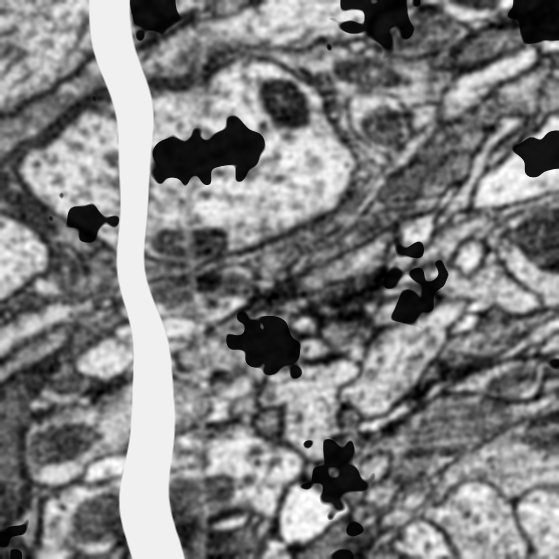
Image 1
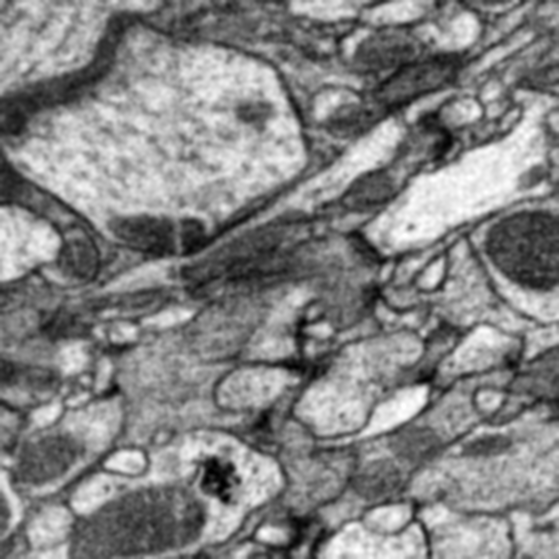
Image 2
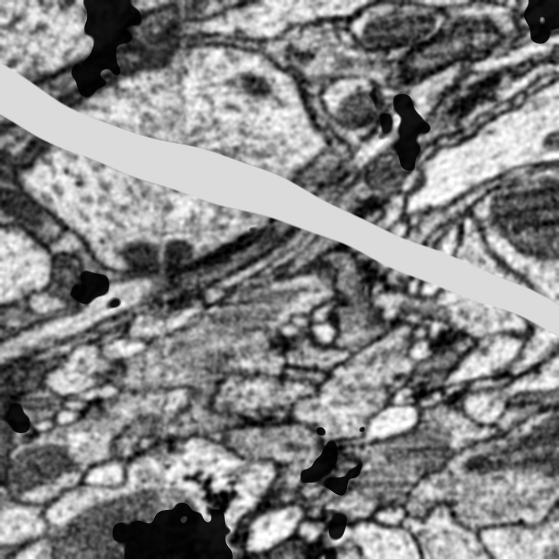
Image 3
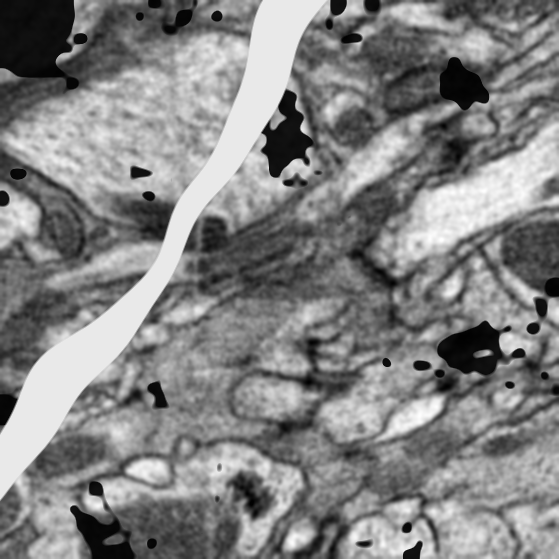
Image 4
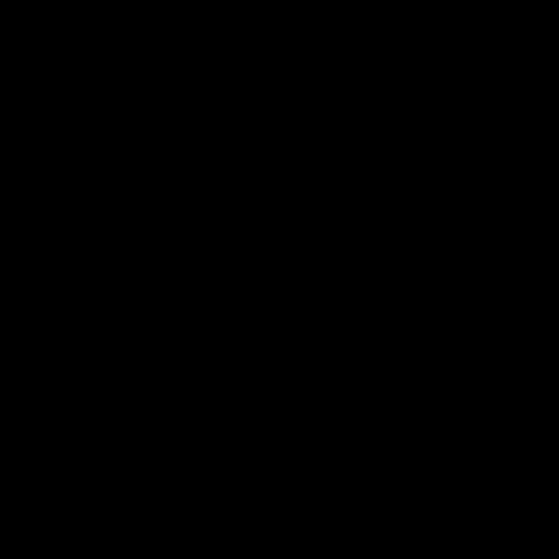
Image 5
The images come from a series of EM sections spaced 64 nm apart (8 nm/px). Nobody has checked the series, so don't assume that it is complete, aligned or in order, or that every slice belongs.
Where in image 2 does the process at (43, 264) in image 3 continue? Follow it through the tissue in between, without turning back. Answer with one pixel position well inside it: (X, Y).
(12, 240)

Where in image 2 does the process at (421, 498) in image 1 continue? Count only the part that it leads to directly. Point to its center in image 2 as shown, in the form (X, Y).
(389, 519)

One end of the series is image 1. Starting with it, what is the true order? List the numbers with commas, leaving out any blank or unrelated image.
1, 3, 4, 2

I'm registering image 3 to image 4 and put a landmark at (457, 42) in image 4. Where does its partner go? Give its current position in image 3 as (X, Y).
(456, 11)

